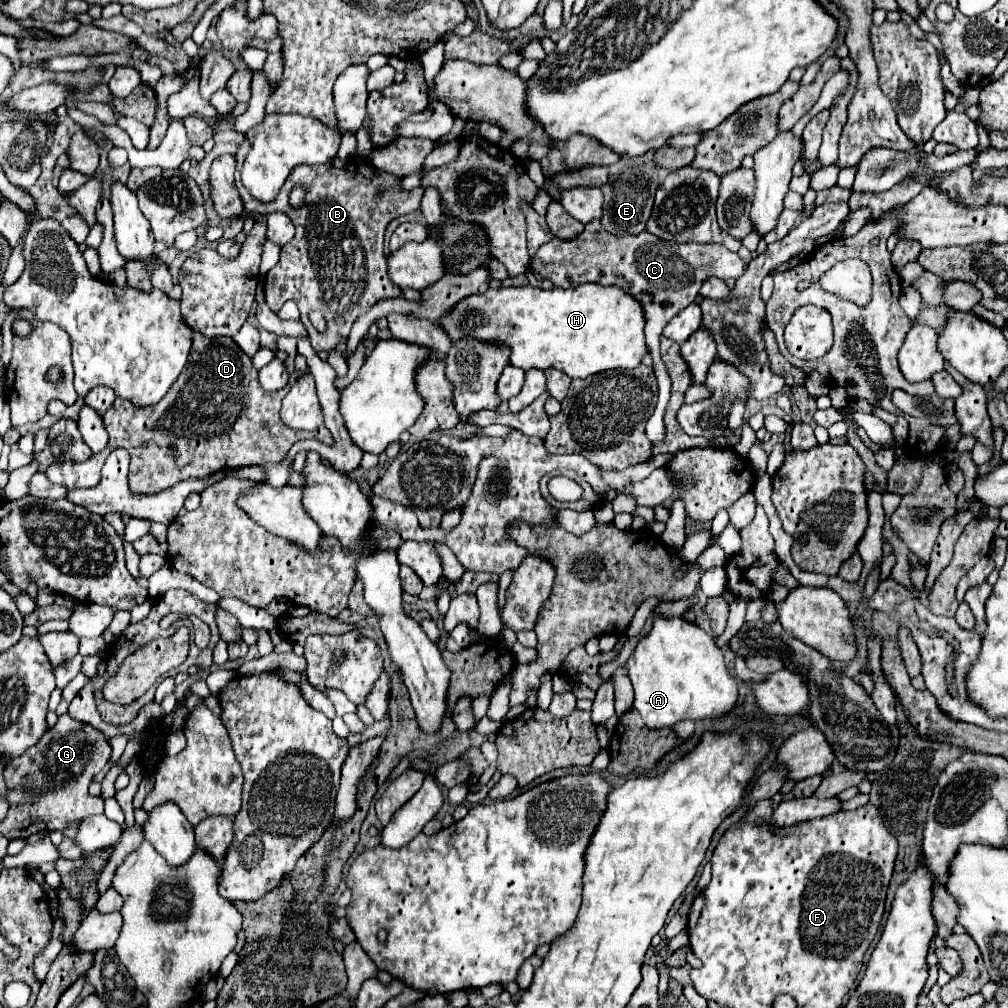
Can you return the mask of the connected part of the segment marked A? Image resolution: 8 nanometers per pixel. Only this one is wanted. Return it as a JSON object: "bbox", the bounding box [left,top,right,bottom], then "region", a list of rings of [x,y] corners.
{"bbox":[628,618,738,730],"region":[[[656,618],[652,632],[638,642],[634,654],[628,660],[628,676],[634,686],[634,708],[640,712],[644,724],[650,730],[672,728],[680,720],[702,720],[712,718],[718,720],[728,716],[736,708],[738,700],[738,684],[730,676],[722,650],[714,644],[712,636],[704,632],[696,624],[688,624],[680,618]]]}

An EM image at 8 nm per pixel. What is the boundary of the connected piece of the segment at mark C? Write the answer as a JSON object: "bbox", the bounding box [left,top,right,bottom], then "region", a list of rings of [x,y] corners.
{"bbox":[530,220,746,358],"region":[[[600,220],[590,222],[574,240],[552,238],[546,242],[530,260],[530,268],[540,276],[550,278],[554,286],[560,288],[576,288],[586,282],[596,282],[600,286],[620,286],[630,296],[636,296],[644,308],[644,336],[652,358],[660,358],[658,338],[668,320],[694,302],[700,284],[704,284],[706,278],[716,276],[728,280],[740,278],[746,272],[746,264],[740,256],[722,244],[672,244],[650,232],[614,236],[602,228]]]}

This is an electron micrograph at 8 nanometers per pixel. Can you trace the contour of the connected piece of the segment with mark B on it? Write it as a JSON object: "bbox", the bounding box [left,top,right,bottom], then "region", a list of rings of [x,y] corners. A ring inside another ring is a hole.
{"bbox":[234,142,424,352],"region":[[[242,142],[239,152],[235,155],[237,166],[234,178],[237,190],[242,198],[242,202],[244,202],[244,216],[259,218],[260,215],[268,215],[270,212],[282,210],[292,220],[292,224],[296,226],[294,238],[286,246],[282,246],[280,262],[264,278],[266,304],[268,304],[268,308],[272,312],[278,314],[278,310],[282,308],[284,302],[294,300],[298,304],[298,310],[300,310],[300,320],[304,322],[304,326],[306,326],[306,330],[310,334],[312,348],[316,352],[320,352],[320,350],[330,352],[330,350],[334,350],[338,346],[338,342],[346,340],[346,336],[348,336],[348,332],[350,332],[356,316],[368,312],[368,308],[372,308],[372,304],[376,304],[378,300],[402,296],[402,290],[396,288],[396,284],[392,284],[392,280],[388,280],[388,264],[386,264],[386,254],[384,254],[384,228],[388,226],[388,222],[392,218],[398,218],[402,214],[416,212],[420,208],[420,200],[422,200],[424,190],[418,186],[418,188],[414,188],[410,192],[404,192],[398,186],[400,184],[400,178],[398,176],[378,172],[372,166],[370,166],[370,172],[366,172],[366,174],[338,170],[332,164],[322,164],[322,166],[296,166],[292,170],[292,174],[288,176],[286,184],[282,186],[278,198],[272,204],[258,204],[258,202],[252,202],[250,200],[252,196],[250,196],[248,190],[241,183],[240,172],[248,150],[250,150],[248,142]],[[292,186],[304,186],[308,190],[306,204],[300,210],[292,210],[288,206],[288,194],[290,194]],[[378,188],[384,188],[384,192],[378,194]],[[344,270],[346,270],[346,318],[340,318],[340,282],[344,282]],[[312,308],[322,310],[324,316],[326,316],[328,330],[324,334],[316,332],[314,326],[308,320],[308,310],[312,310]]]}

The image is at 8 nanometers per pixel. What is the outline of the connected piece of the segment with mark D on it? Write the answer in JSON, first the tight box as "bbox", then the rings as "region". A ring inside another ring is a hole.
{"bbox":[46,332,332,494],"region":[[[194,332],[192,350],[188,364],[184,366],[178,380],[172,384],[172,388],[166,392],[166,396],[146,408],[136,408],[132,402],[124,398],[116,398],[112,408],[104,414],[104,428],[108,432],[108,446],[92,454],[86,462],[64,462],[64,464],[52,464],[46,470],[46,476],[60,486],[72,488],[92,488],[100,480],[100,470],[108,454],[116,448],[126,448],[130,452],[130,474],[128,484],[132,492],[136,494],[156,494],[166,488],[172,488],[176,482],[186,478],[206,478],[214,472],[232,472],[242,466],[250,464],[274,464],[282,462],[290,446],[304,438],[314,438],[326,446],[332,444],[332,436],[328,428],[322,424],[314,432],[302,432],[288,428],[280,420],[280,402],[288,394],[290,386],[286,386],[280,392],[264,392],[258,384],[258,370],[252,366],[252,358],[246,356],[238,344],[234,344],[232,338],[206,338],[200,332]]]}

